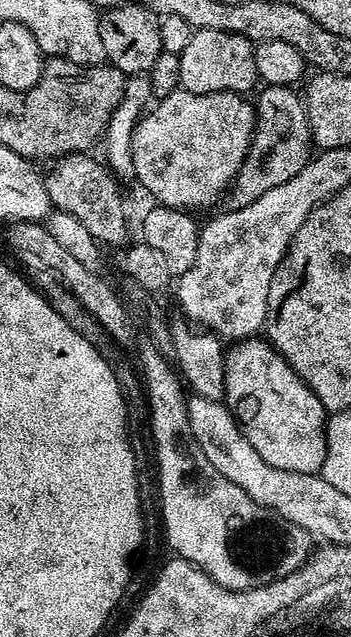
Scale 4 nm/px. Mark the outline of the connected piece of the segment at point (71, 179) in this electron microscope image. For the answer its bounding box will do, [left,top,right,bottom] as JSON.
[43,152,129,246]

